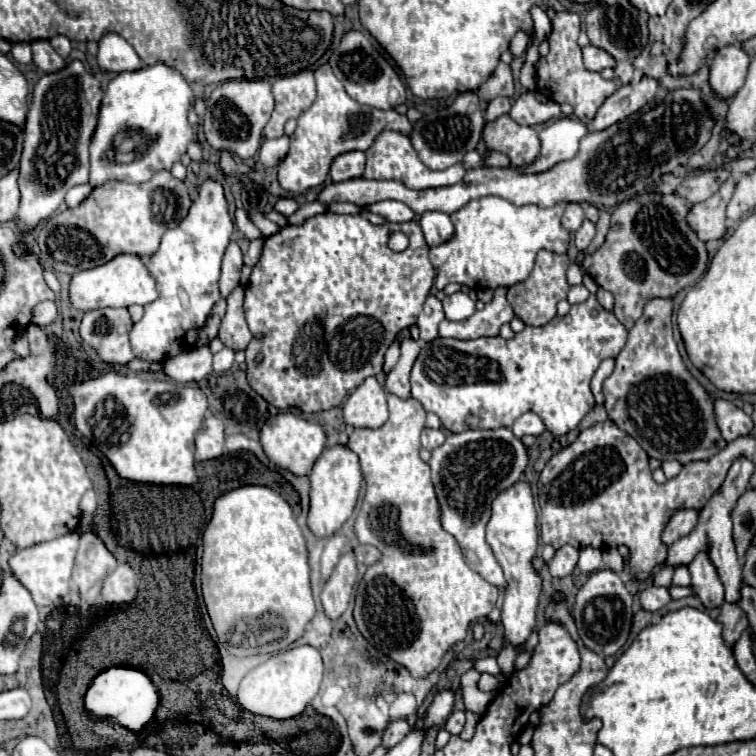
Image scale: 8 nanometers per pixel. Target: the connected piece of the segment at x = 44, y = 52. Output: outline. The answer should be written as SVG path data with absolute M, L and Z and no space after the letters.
M46 39L40 41L32 41L32 53L34 53L34 65L44 71L44 73L52 73L52 69L60 69L60 65L64 65L64 59L52 49L52 45Z

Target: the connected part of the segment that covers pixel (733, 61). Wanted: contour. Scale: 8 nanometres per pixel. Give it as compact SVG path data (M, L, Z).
M728 45L716 51L710 63L710 87L718 99L730 99L744 85L748 55L738 45Z

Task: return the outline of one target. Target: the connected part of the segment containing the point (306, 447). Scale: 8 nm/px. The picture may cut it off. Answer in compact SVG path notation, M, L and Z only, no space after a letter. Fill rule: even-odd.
M278 413L270 417L260 429L260 441L262 441L264 453L274 465L290 471L296 477L302 477L312 471L316 459L322 455L324 445L326 445L326 435L318 423L304 421L302 417L292 415L292 413Z

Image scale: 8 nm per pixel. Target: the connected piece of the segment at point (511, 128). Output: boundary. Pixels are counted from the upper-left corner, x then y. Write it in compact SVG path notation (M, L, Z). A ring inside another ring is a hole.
M510 115L488 121L484 125L482 139L488 149L506 153L512 159L512 165L526 165L528 161L534 161L540 149L536 129L518 125Z

